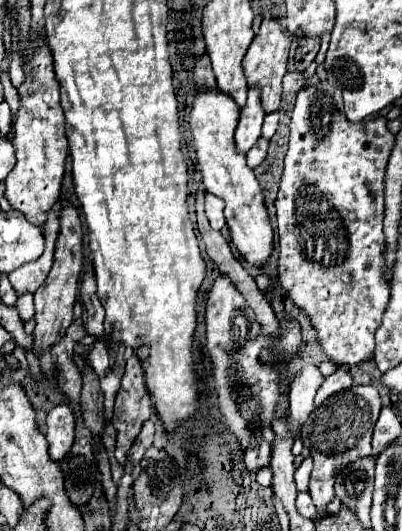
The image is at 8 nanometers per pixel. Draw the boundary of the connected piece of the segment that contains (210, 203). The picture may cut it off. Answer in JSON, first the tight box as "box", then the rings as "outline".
{"box":[205,194,225,230],"outline":[[[205,194],[205,212],[207,212],[207,218],[215,230],[221,230],[225,226],[221,198],[217,198],[213,194]]]}

